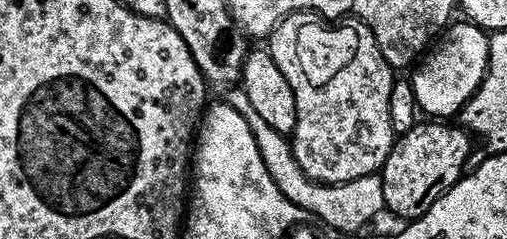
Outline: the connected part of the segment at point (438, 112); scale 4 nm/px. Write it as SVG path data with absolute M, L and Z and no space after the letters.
M459 20L459 23L452 23L443 33L441 38L444 42L438 44L428 51L422 60L416 65L417 70L410 77L411 87L413 88L416 105L420 111L425 110L426 115L437 118L447 118L456 115L460 107L464 105L476 93L480 86L488 64L488 44L490 37L486 31L480 29L475 23L466 20Z

